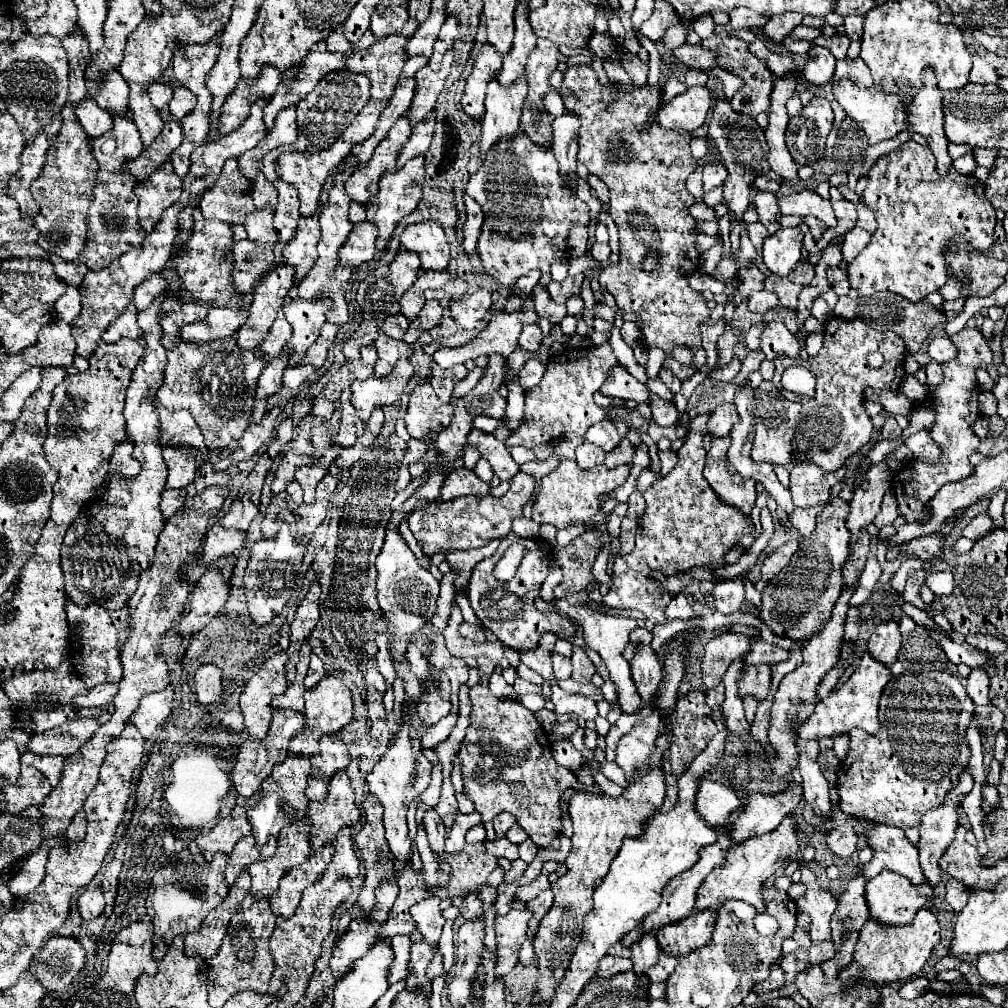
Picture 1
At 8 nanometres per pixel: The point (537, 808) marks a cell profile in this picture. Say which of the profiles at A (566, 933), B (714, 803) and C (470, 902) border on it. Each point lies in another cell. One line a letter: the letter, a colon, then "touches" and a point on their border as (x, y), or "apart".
A: touches (589, 793)
B: apart
C: apart

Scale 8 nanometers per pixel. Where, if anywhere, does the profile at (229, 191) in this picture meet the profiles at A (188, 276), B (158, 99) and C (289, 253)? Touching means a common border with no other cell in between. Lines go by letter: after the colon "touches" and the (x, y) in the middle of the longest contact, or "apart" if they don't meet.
A: touches (213, 219)
B: apart
C: apart

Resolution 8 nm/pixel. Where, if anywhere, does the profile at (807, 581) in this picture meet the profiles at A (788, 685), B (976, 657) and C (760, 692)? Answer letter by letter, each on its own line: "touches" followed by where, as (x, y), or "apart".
A: touches (828, 619)
B: apart
C: apart

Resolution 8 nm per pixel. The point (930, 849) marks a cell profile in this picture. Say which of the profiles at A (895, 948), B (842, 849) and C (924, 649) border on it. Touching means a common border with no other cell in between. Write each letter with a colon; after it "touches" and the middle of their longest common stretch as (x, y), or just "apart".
A: apart
B: apart
C: touches (944, 799)

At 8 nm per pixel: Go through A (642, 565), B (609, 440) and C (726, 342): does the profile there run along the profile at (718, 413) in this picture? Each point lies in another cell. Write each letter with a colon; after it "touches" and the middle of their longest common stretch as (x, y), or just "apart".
A: touches (706, 423)
B: apart
C: apart

